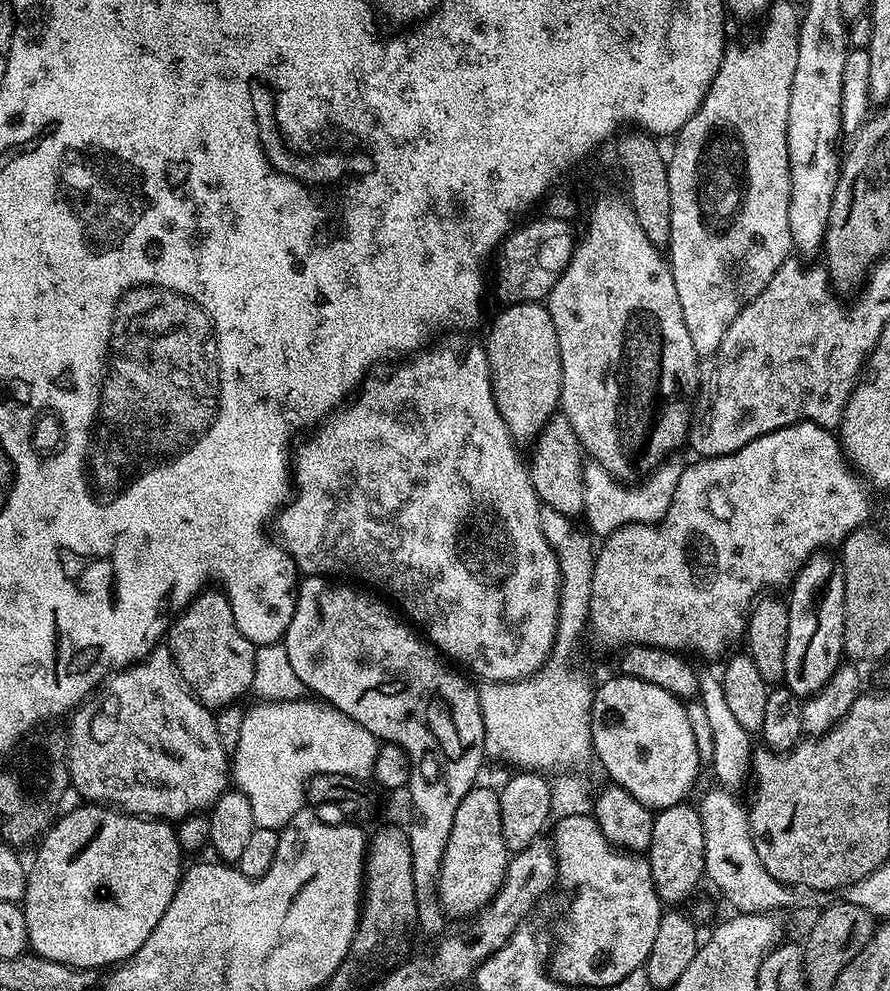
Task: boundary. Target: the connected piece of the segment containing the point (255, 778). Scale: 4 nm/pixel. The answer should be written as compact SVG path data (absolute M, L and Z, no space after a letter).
M319 698L266 700L245 711L238 746L230 754L230 780L250 802L257 828L283 830L306 804L308 781L317 774L372 775L381 741L366 726Z

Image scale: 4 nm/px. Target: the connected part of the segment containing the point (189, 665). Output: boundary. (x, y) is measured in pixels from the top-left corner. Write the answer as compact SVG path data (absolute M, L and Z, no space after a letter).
M205 590L192 597L188 607L173 619L166 633L166 647L172 653L180 677L192 691L197 700L201 700L209 710L219 710L227 704L235 704L252 687L254 678L254 658L257 645L250 643L246 634L238 630L238 622L234 622L234 610L228 601L228 595L223 590Z

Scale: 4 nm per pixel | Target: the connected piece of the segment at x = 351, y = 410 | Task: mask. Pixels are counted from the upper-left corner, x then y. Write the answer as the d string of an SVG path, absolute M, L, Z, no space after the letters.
M483 347L468 348L464 352L464 360L460 360L459 354L452 348L431 348L413 355L404 362L409 364L401 363L396 366L401 368L394 369L381 380L365 379L350 402L337 408L315 429L312 435L316 436L295 445L294 495L281 507L275 517L274 528L276 524L280 531L279 543L291 554L297 569L304 576L365 580L366 583L373 584L368 585L373 589L381 588L382 591L389 592L404 607L403 615L413 625L419 626L423 635L449 661L457 665L465 664L473 677L481 676L481 681L484 682L523 680L539 673L536 671L547 662L548 655L553 655L554 652L560 605L558 558L550 542L546 542L542 534L542 505L532 485L529 465L525 457L524 460L520 457L520 452L516 449L519 448L517 441L513 440L496 405L487 351Z

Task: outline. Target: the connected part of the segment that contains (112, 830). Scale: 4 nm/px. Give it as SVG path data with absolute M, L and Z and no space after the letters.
M95 802L81 805L61 820L59 817L39 841L36 861L30 864L22 907L28 948L35 955L75 968L101 970L123 964L154 934L154 926L162 922L162 914L166 914L166 906L170 906L180 885L186 853L169 821L134 816L115 806Z

